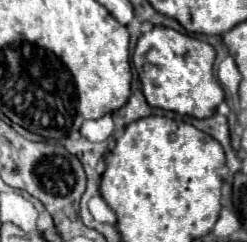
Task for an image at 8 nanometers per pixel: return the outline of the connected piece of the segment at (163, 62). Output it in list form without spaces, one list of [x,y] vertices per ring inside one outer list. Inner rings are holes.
[[[154,27],[144,33],[132,55],[148,105],[196,119],[212,117],[216,107],[224,101],[224,91],[214,79],[214,59],[216,51],[212,45],[168,27]]]

